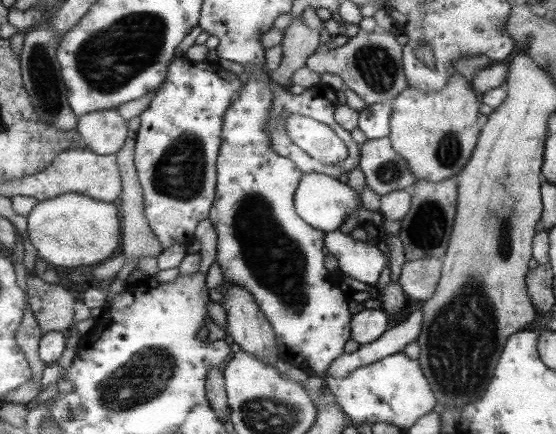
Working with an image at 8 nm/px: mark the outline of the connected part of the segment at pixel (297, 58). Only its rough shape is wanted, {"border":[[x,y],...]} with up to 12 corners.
{"border":[[295,16],[282,33],[270,81],[288,89],[293,71],[320,49],[316,29]]}

